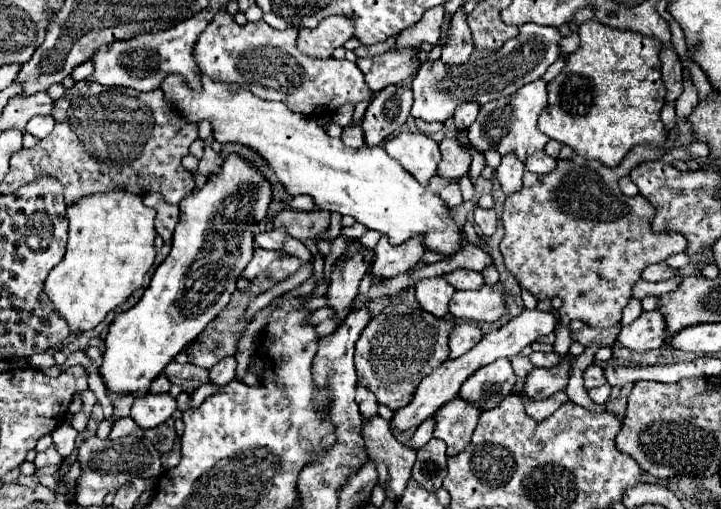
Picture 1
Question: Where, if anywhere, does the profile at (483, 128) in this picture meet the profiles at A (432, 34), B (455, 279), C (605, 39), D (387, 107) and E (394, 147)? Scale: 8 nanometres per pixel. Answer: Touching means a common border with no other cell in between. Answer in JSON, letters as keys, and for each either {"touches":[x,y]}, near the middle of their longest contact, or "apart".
{"A":"apart","B":"apart","C":{"touches":[541,113]},"D":"apart","E":"apart"}

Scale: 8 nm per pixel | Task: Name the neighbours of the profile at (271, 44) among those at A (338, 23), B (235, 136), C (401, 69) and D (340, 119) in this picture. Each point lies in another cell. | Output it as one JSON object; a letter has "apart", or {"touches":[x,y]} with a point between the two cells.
{"A":{"touches":[306,52]},"B":{"touches":[259,96]},"C":{"touches":[364,78]},"D":{"touches":[340,106]}}

